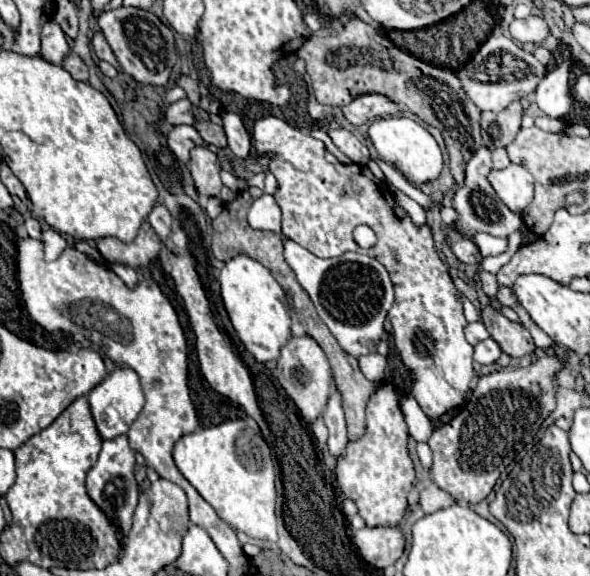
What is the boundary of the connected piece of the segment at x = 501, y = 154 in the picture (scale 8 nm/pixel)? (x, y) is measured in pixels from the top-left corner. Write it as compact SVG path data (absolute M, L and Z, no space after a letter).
M496 148L494 152L492 152L492 168L494 170L502 170L502 168L506 168L508 164L510 164L510 160L508 160L508 156L506 156L506 150L504 148Z

